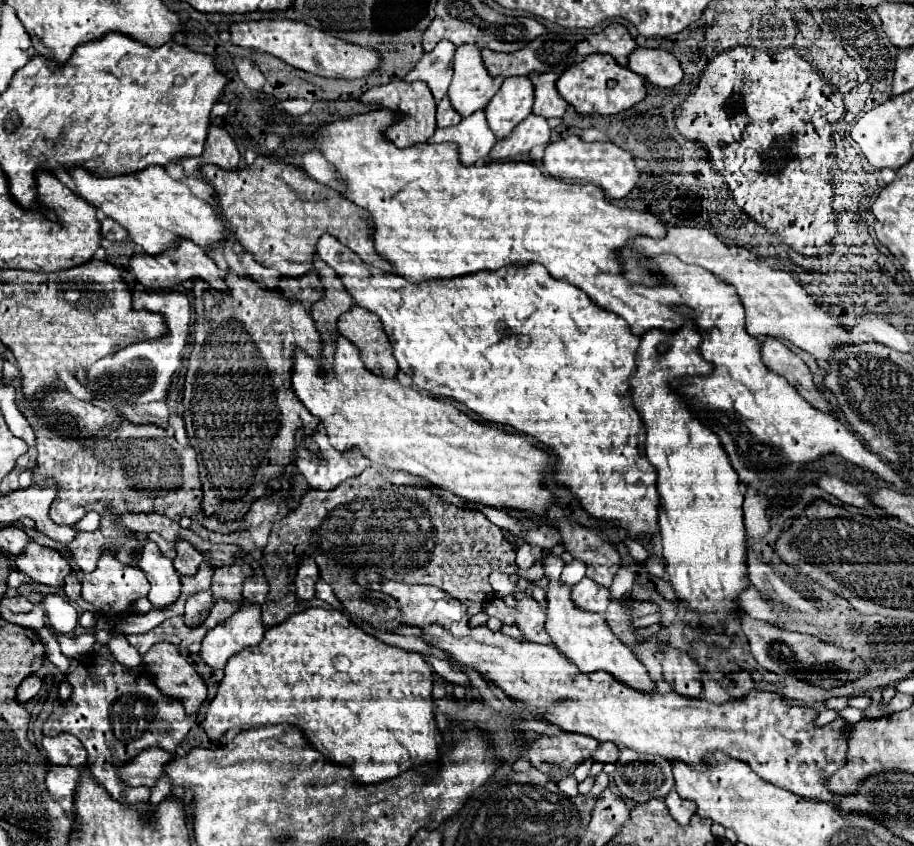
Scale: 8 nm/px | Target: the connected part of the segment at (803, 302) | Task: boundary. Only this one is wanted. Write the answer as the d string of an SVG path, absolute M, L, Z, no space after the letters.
M670 226L666 238L654 240L654 238L638 238L632 242L630 248L626 248L626 278L630 282L646 282L656 284L654 276L646 274L642 270L638 258L642 254L674 254L686 264L696 264L706 270L710 270L714 276L730 282L738 296L744 302L746 310L746 330L754 338L782 338L792 342L796 348L808 352L816 362L826 364L832 358L832 352L840 346L854 344L844 328L842 322L838 322L832 314L822 310L808 294L806 290L792 278L790 272L780 268L770 268L764 262L760 262L750 250L738 248L738 246L726 246L722 244L710 230L706 228L690 228L690 226Z

